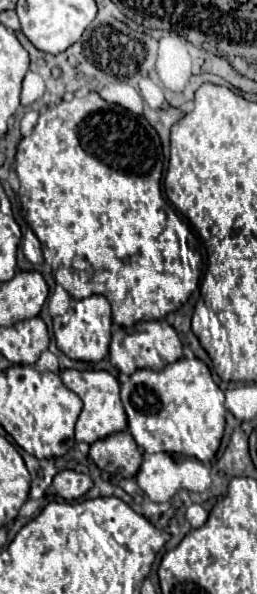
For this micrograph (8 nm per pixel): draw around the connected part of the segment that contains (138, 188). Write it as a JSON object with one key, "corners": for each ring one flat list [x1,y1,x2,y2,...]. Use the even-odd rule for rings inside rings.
{"corners":[[88,92,86,96,80,96,80,98,74,96,72,100,62,100,60,104,46,108,38,118,38,124,34,126,32,136,22,138,18,144,18,154,16,154,16,174,20,180,18,196,22,200,22,206,28,212,26,222,30,224,30,228,34,230,34,234,38,236,38,240,45,248,42,249,44,262,51,266,54,276,56,276,56,282,72,298,82,300,82,298,88,298,90,294,106,296,112,304,112,320,118,326,132,326,134,322,140,322,140,320,162,320,168,312,178,310,199,287,201,270,192,268,194,264,198,264,198,258,192,262,192,248,201,244,188,224,182,221,182,217,164,200,162,190,160,190,162,162,164,162,164,156,162,156,160,138,158,138,156,130,148,124,148,120,132,114,130,110,124,110,118,104,108,104,96,92]]}

